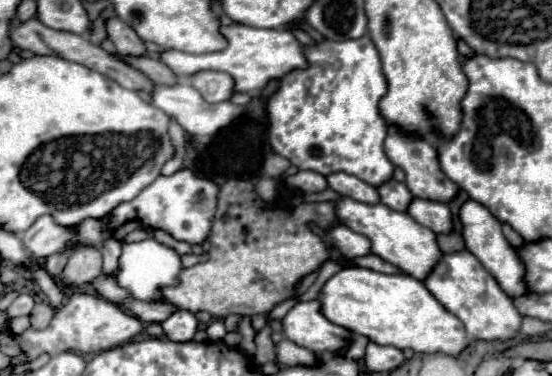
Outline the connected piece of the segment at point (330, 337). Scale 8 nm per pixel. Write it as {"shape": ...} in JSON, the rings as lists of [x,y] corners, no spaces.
{"shape":[[[298,302],[282,318],[282,334],[294,344],[308,348],[312,352],[330,352],[346,346],[352,336],[346,328],[334,326],[320,310],[318,302]]]}

